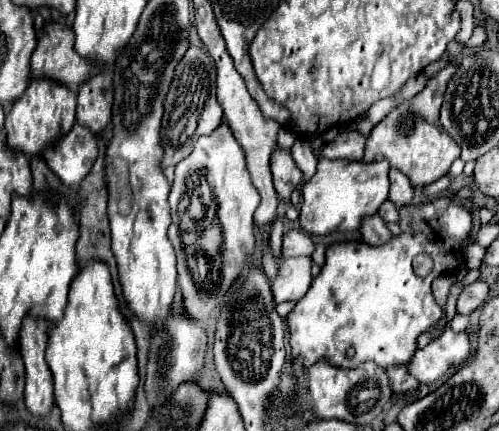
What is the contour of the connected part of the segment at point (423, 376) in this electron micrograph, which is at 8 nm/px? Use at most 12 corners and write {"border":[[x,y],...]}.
{"border":[[445,329],[417,349],[407,369],[419,383],[469,359],[467,333]]}

